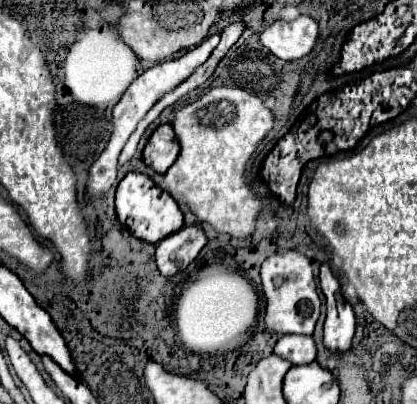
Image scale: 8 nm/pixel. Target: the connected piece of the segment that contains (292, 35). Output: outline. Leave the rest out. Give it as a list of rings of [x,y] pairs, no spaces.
[[[299,16],[295,20],[275,20],[261,32],[259,40],[277,58],[297,60],[315,46],[317,36],[317,22],[309,16]]]

